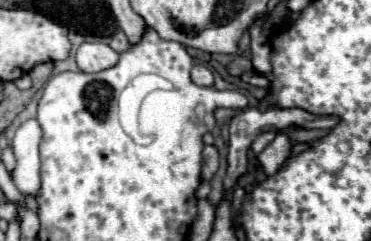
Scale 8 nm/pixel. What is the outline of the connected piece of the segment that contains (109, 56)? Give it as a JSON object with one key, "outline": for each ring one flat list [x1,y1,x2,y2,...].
{"outline":[[84,42,76,50,76,64,82,72,100,72,118,62,118,52,102,42]]}

